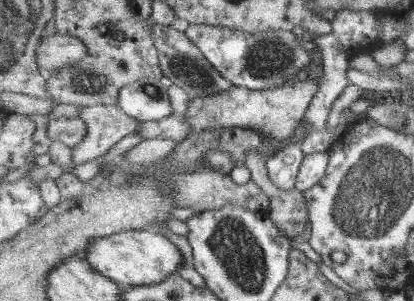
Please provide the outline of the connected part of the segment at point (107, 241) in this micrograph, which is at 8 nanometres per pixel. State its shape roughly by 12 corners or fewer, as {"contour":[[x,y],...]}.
{"contour":[[154,230],[94,237],[89,264],[114,282],[168,280],[184,264]]}

